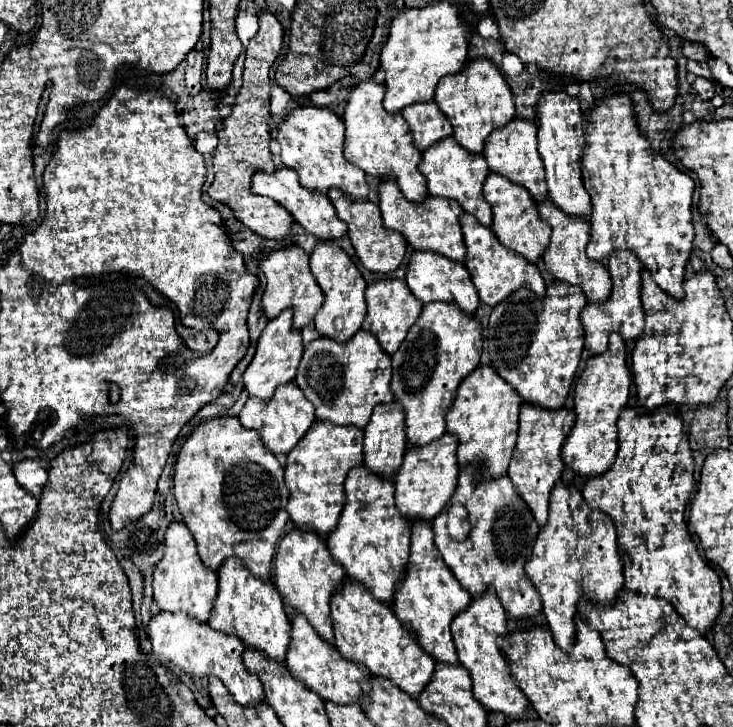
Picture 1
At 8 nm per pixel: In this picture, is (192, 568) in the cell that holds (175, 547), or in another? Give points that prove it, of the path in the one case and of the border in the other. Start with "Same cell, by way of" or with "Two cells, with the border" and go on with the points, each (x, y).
Same cell, by way of (176, 563)

